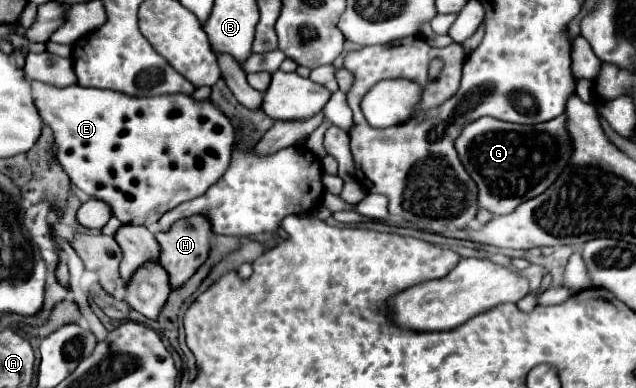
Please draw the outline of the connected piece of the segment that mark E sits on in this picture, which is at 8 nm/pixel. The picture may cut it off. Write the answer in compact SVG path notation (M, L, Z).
M32 82L32 96L44 124L54 132L54 142L58 146L56 160L62 170L76 188L110 204L114 216L122 224L154 226L162 214L176 204L204 194L224 176L232 160L236 142L234 126L212 100L196 100L188 94L130 96L116 90L84 88L78 84L56 88L44 82Z

